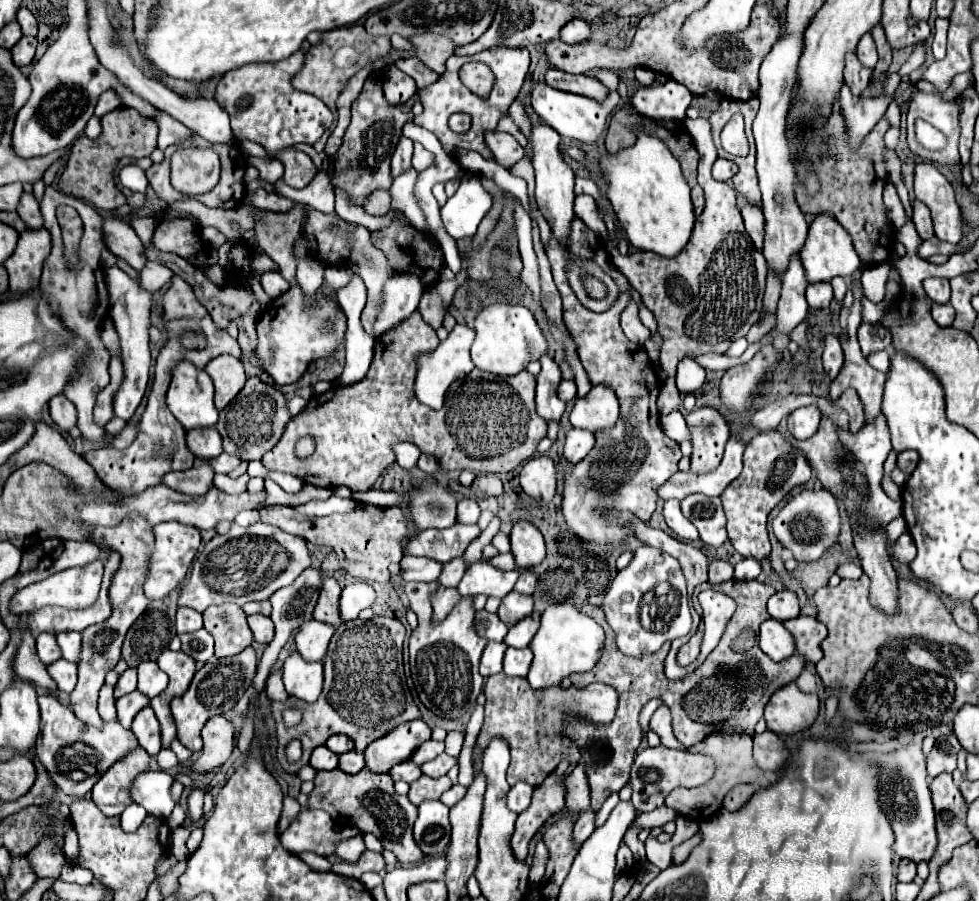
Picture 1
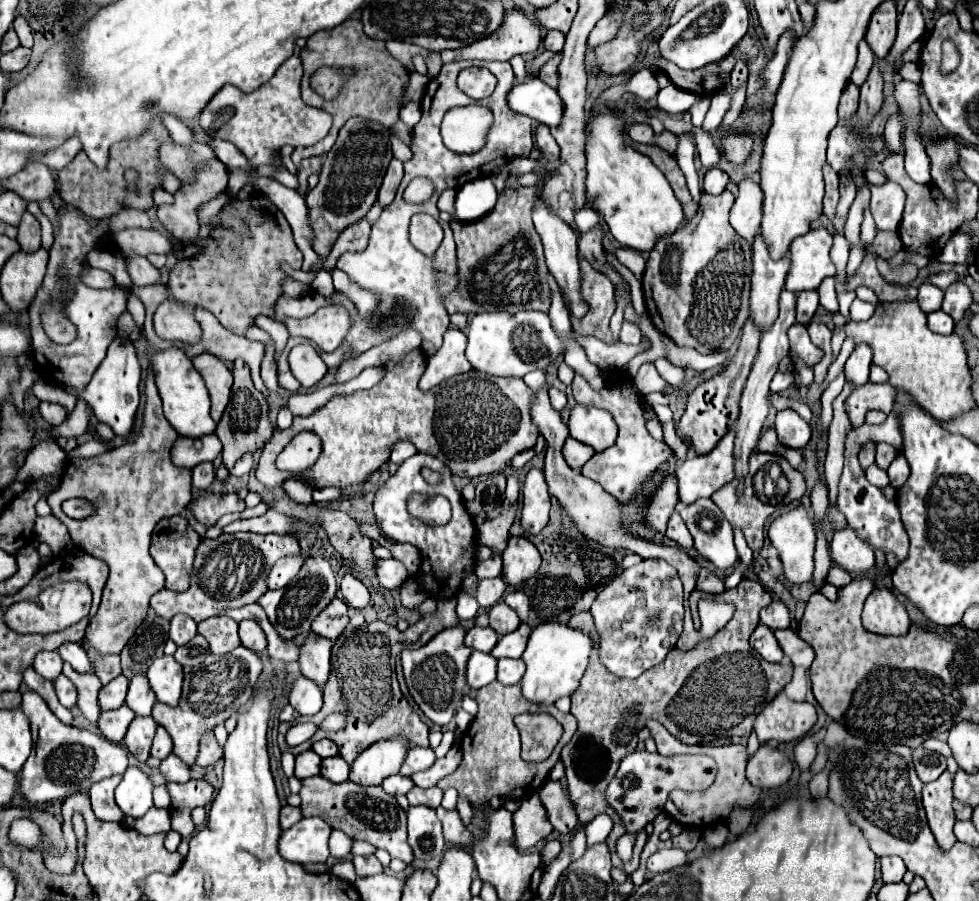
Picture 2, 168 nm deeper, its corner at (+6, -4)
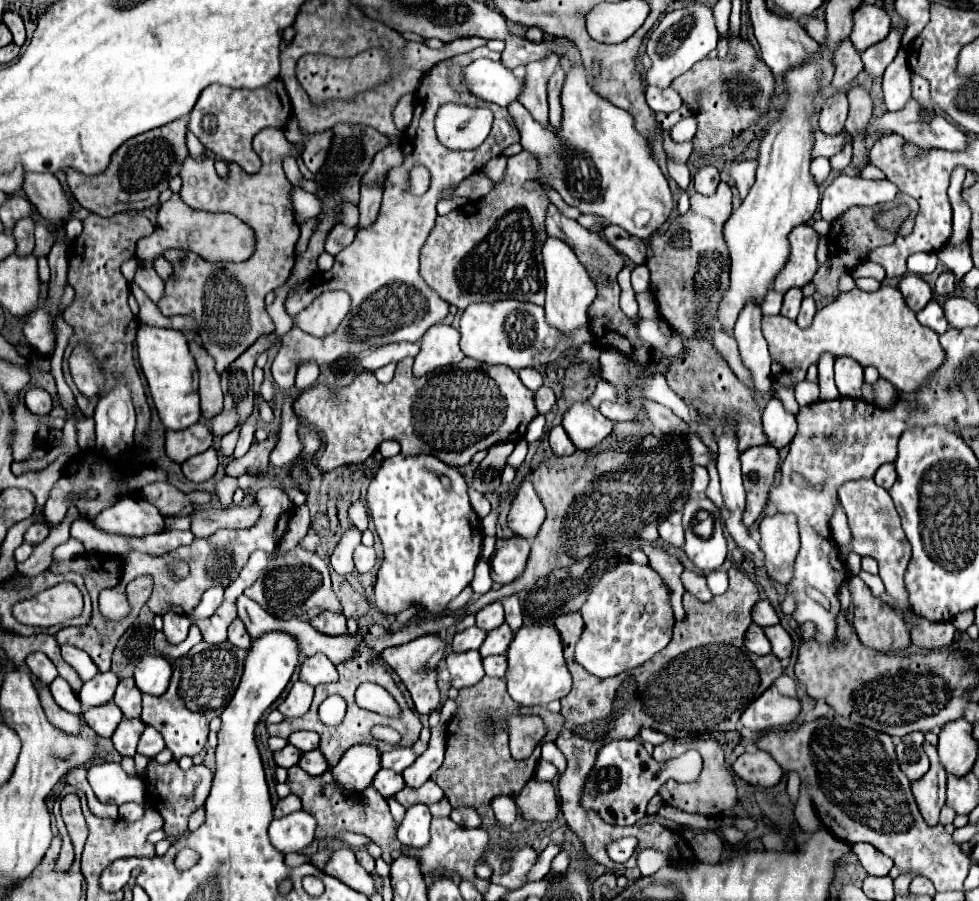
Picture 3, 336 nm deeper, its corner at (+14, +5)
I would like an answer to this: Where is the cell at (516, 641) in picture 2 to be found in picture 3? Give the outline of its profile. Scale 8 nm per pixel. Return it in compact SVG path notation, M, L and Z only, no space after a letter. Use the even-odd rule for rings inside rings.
M502 624L500 628L488 632L488 636L486 636L486 640L478 652L482 654L482 658L486 658L490 654L506 654L512 638L514 638L514 632L510 630L510 626Z

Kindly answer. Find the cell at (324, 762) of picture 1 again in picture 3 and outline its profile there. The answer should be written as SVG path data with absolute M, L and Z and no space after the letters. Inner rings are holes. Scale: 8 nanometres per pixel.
M286 744L286 748L284 748L284 750L280 750L280 752L276 752L276 754L274 754L276 764L278 764L278 766L282 766L282 768L296 766L300 758L302 758L302 752L300 752L300 750L296 750L296 746L292 746L292 744Z

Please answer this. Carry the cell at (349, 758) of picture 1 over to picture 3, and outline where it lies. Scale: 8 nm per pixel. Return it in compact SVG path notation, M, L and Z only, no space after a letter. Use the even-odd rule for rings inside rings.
M320 750L304 752L298 766L302 770L306 770L308 774L312 774L312 776L320 776L320 774L324 774L328 770L328 762L326 762L326 758L324 758L324 754Z

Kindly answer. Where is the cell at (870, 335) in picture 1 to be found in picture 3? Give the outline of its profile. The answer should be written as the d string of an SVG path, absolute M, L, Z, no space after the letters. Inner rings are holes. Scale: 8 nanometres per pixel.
M836 358L834 364L836 372L836 386L840 390L840 396L846 398L860 398L862 396L862 366L852 358Z

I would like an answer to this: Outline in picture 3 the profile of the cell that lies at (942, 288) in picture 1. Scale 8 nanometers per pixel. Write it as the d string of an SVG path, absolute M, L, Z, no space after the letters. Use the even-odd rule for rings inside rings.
M906 274L904 278L902 278L902 282L900 282L900 292L904 294L904 298L906 298L906 304L914 310L914 312L918 312L918 310L922 310L930 300L932 300L932 288L930 288L930 284L928 282L924 282L920 276L916 276L916 274Z

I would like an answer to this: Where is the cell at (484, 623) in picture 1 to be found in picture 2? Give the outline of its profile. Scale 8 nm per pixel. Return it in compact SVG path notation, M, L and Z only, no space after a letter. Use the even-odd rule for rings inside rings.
M472 627L468 633L466 633L466 647L470 649L476 649L476 651L484 651L484 653L490 653L492 647L496 645L498 641L498 635L490 629L490 627Z

